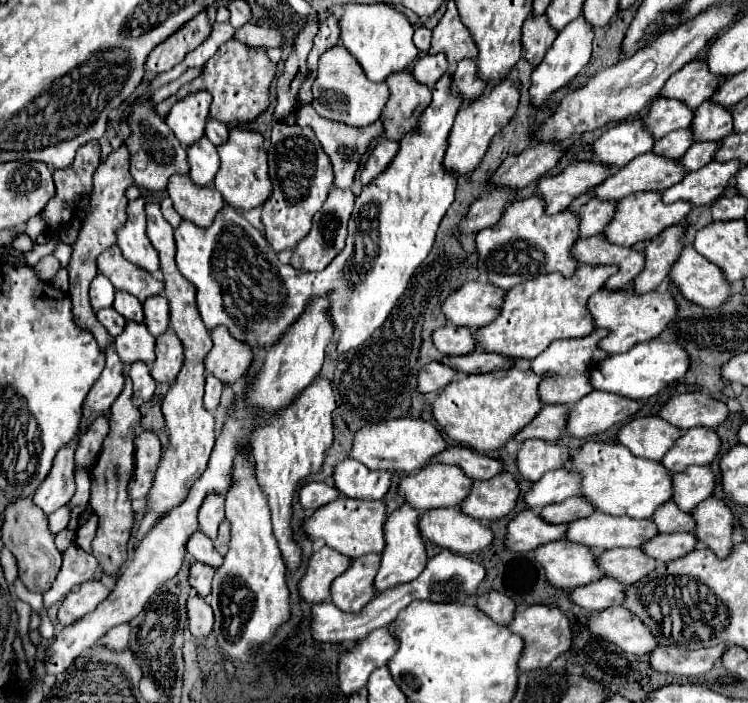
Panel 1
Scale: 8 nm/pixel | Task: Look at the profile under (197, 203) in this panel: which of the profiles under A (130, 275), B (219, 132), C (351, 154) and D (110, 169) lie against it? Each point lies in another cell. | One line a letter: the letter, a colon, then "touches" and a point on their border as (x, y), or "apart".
A: apart
B: apart
C: apart
D: apart

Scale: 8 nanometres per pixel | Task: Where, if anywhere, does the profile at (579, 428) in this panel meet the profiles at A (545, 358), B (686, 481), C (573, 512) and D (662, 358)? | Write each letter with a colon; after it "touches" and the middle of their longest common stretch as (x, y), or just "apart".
A: touches (580, 398)
B: apart
C: apart
D: touches (619, 394)

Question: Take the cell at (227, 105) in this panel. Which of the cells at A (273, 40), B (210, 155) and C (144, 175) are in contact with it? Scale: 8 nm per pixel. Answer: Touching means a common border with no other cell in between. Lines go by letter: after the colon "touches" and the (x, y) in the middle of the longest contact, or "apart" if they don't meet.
A: touches (240, 41)
B: apart
C: touches (158, 113)

